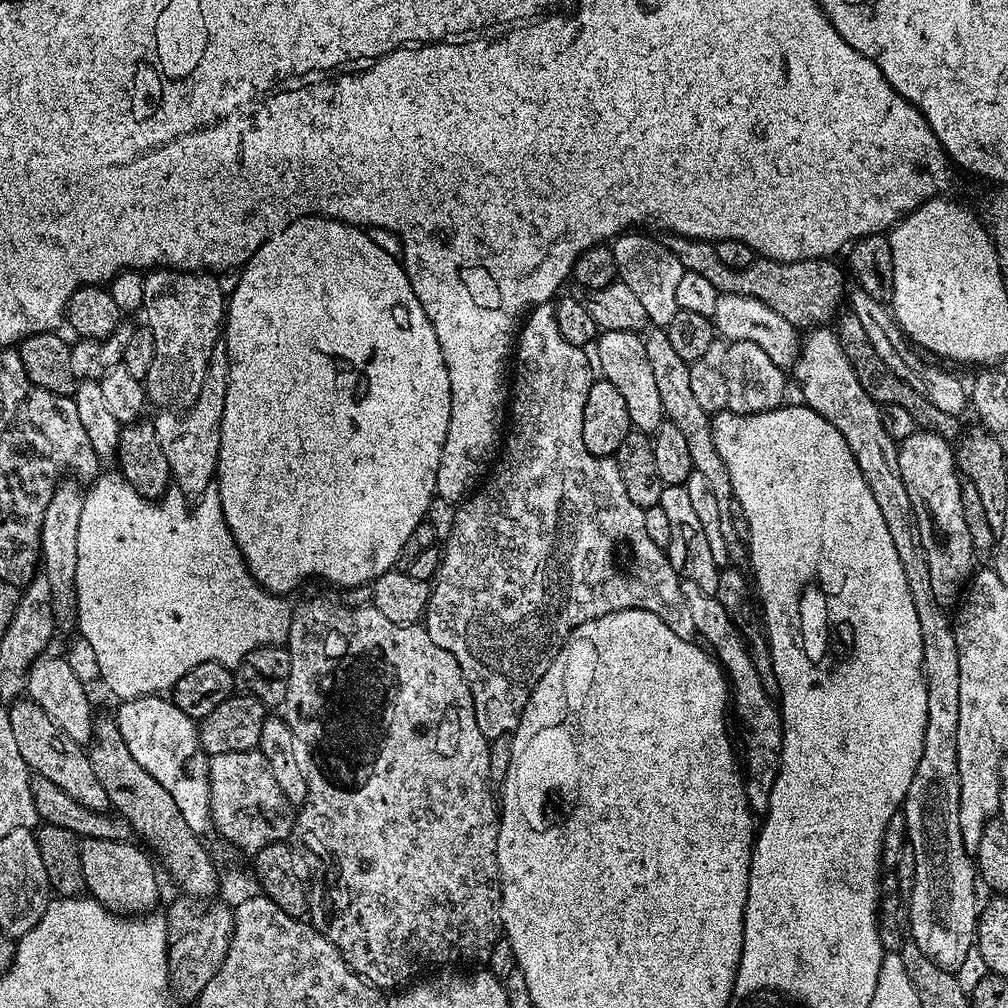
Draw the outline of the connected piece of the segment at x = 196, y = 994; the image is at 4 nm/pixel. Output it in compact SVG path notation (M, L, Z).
M187 894L177 895L177 900L166 911L168 922L168 986L173 997L181 1005L195 1005L200 999L202 990L206 990L206 982L218 974L222 962L226 962L226 954L232 941L231 907L224 904L212 904L211 899L197 898Z

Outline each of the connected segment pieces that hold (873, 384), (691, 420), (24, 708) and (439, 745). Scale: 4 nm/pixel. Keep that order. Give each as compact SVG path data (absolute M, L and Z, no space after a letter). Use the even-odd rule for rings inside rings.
M841 311L835 317L834 331L840 340L842 350L846 350L846 358L850 358L850 366L854 366L854 374L858 374L858 382L862 382L862 390L866 390L866 394L870 394L870 398L876 404L905 408L913 416L917 429L936 432L943 440L955 441L962 432L959 424L961 421L950 414L942 414L942 410L938 410L938 406L934 406L934 402L930 402L925 396L918 394L918 390L914 390L914 386L902 382L902 378L898 378L898 374L894 374L894 370L890 370L890 366L886 366L886 362L882 362L882 358L878 358L878 354L870 342L870 334L866 334L863 319L855 311L847 311Z
M653 327L644 336L644 345L646 346L646 354L650 358L650 366L654 370L658 394L662 397L662 410L667 423L678 426L678 430L682 430L690 449L692 467L702 474L702 478L706 478L710 490L714 490L714 498L718 498L718 510L722 518L722 526L726 530L731 529L732 512L729 511L728 500L730 504L733 494L730 486L730 474L726 470L726 462L722 462L722 454L718 454L718 446L714 446L710 414L706 410L702 410L702 406L698 406L698 401L694 399L690 387L689 361L683 360L674 351L674 345L670 343L670 338L665 329Z
M19 698L13 700L8 708L10 730L14 730L14 738L18 741L18 750L26 766L35 775L54 782L58 790L66 790L74 802L80 802L89 810L105 811L109 807L106 790L102 790L102 782L98 782L98 774L94 774L94 766L90 766L87 751L74 738L70 738L33 700Z
M308 600L305 604L296 604L292 610L292 621L290 622L290 630L286 647L290 654L290 682L286 686L286 698L282 705L282 715L286 723L290 726L290 734L294 734L294 750L298 754L298 766L302 766L302 774L306 774L306 798L304 803L299 805L298 811L294 816L294 832L300 840L317 856L318 859L324 860L324 864L328 867L328 881L324 884L324 897L320 901L315 901L314 907L310 912L310 920L313 925L319 926L328 941L338 949L344 956L344 961L355 970L363 980L367 980L373 988L381 990L395 989L397 986L403 985L405 982L411 981L417 975L423 964L444 964L447 960L480 960L487 961L488 955L492 947L496 945L497 940L502 936L502 925L500 922L500 871L498 870L498 830L500 829L500 813L497 797L494 795L494 789L489 783L490 780L490 750L492 749L492 741L489 741L482 734L482 730L478 730L478 718L474 714L474 702L472 695L468 689L466 678L462 678L462 670L458 666L458 662L454 658L454 654L450 654L450 650L442 650L442 646L438 646L438 642L434 642L434 638L430 638L428 629L420 624L395 624L390 622L390 618L386 618L383 614L378 614L378 610L371 606L365 608L331 608L328 604L323 604L320 600ZM342 666L346 668L354 668L354 670L362 670L360 672L348 672L348 676L344 672L334 672L342 670ZM330 692L338 692L336 696L340 696L340 702L332 702L336 704L336 708L328 708L328 696Z

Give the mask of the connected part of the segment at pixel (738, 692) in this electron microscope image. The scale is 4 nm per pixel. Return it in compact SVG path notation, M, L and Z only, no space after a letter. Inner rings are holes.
M681 580L680 585L682 598L686 598L686 606L690 606L690 618L694 618L696 636L707 645L716 663L724 669L725 677L730 685L730 700L734 705L734 712L736 708L736 716L740 719L741 726L748 731L744 736L744 756L742 752L744 793L753 813L763 814L768 810L770 790L774 786L776 767L780 765L782 754L784 726L780 713L773 697L771 700L767 690L764 689L765 677L760 676L758 670L754 670L754 662L750 662L750 654L744 644L744 638L734 626L730 614L722 610L715 596L706 594L706 590L694 586L694 582Z

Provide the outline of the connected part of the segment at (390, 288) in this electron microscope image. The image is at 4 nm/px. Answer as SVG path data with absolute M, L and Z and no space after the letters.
M303 216L296 220L286 230L274 234L255 252L248 263L239 269L236 285L230 288L226 300L226 315L222 329L222 344L228 354L228 385L226 386L226 406L222 410L222 430L220 431L220 449L216 463L216 479L222 502L222 514L226 518L226 526L256 581L273 594L289 594L296 588L299 580L308 580L317 576L320 580L329 580L332 584L341 584L344 588L356 588L359 584L371 585L382 574L396 568L398 554L402 554L402 546L406 546L406 538L426 519L428 507L436 495L436 479L438 478L438 462L442 458L442 446L446 442L446 430L450 426L450 378L446 374L446 362L442 358L442 350L438 346L438 334L434 334L434 326L430 318L426 318L426 310L422 310L422 302L414 298L414 286L410 286L410 278L404 272L404 265L399 259L386 254L378 246L374 246L371 235L363 227L355 224L343 224L341 220L332 220L329 216Z

